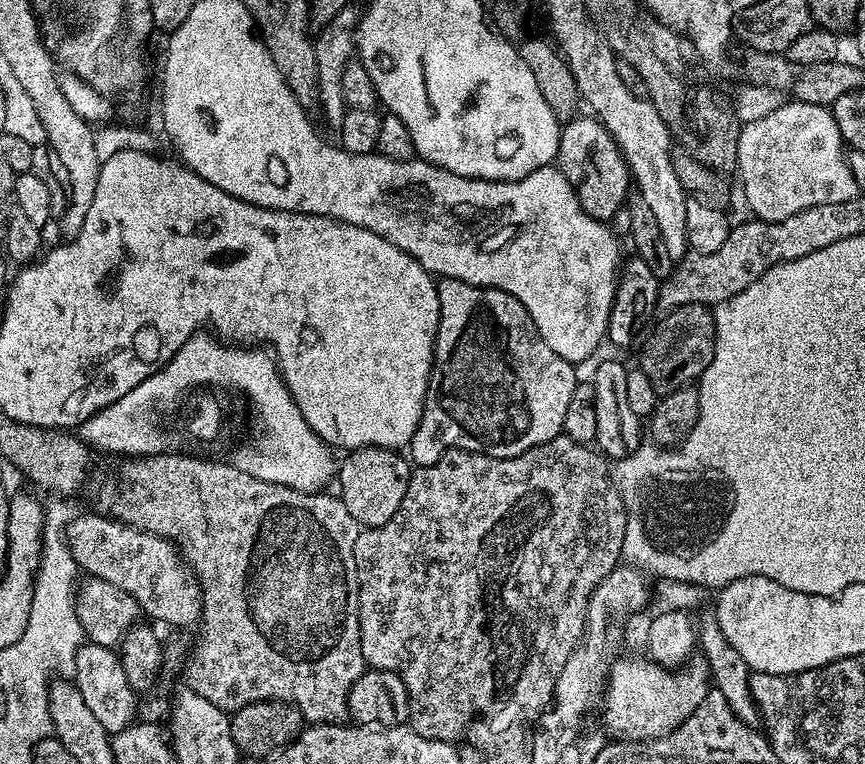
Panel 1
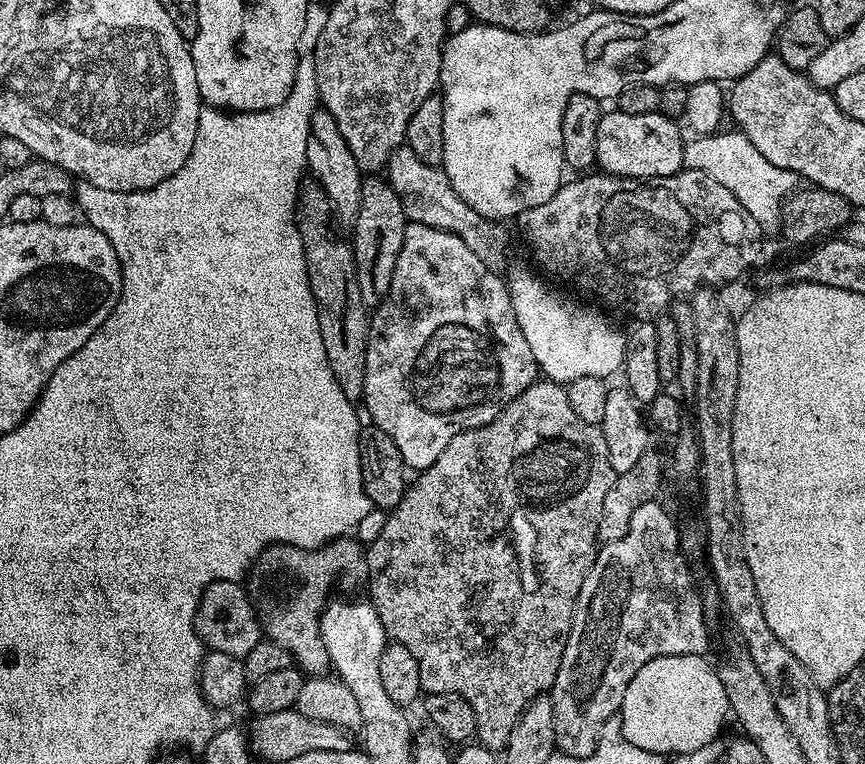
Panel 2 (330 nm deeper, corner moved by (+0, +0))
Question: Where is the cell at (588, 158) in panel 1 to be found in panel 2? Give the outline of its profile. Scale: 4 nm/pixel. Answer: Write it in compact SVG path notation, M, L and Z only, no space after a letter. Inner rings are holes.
M619 110L605 111L598 122L598 154L596 164L601 173L645 180L651 176L675 176L685 167L686 136L680 133L675 119L663 113L626 114Z

